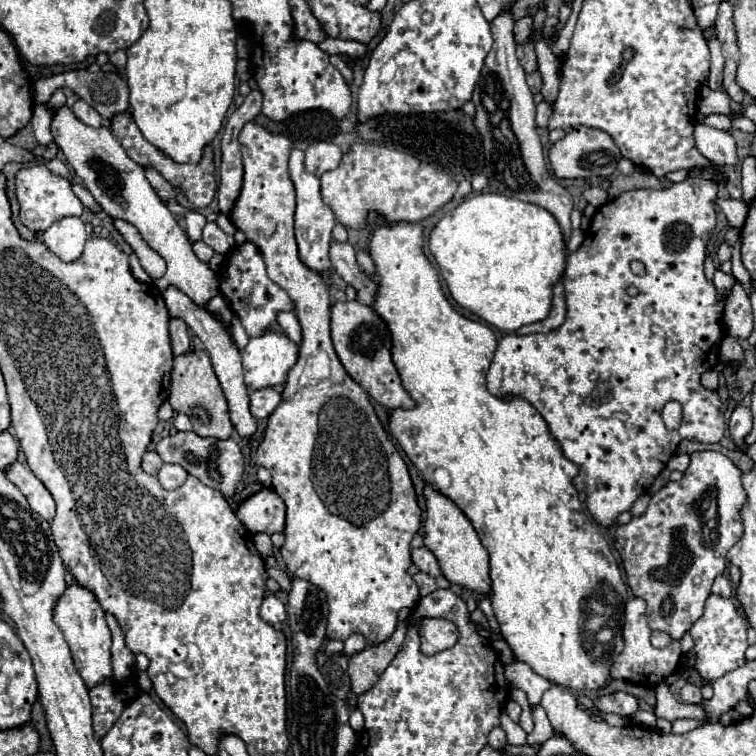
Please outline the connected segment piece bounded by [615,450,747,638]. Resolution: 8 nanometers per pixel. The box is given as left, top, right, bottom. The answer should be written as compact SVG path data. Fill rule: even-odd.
M693 452L691 464L679 482L667 482L649 502L649 508L643 516L633 518L629 524L619 526L615 534L615 548L621 554L623 568L627 574L627 584L633 594L647 602L647 618L653 630L663 630L671 638L681 638L693 622L703 614L703 604L711 594L711 584L717 574L721 574L727 566L727 550L741 538L743 520L741 510L747 502L747 492L741 484L741 470L721 452ZM637 542L645 542L645 550L641 554L633 554L633 546Z

